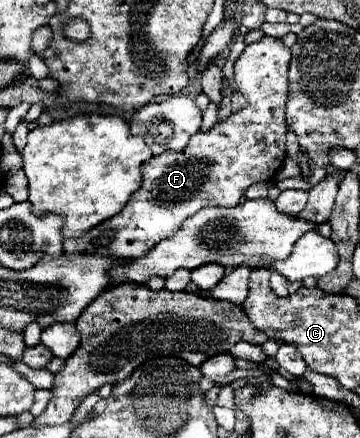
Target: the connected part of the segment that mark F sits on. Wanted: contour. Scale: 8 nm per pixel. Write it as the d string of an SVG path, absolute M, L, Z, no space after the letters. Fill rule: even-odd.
M262 37L260 41L248 45L242 55L234 63L234 83L240 95L248 101L246 107L234 111L226 121L218 121L208 131L198 131L190 137L188 145L176 153L162 153L158 157L150 157L142 165L142 185L132 193L130 201L124 209L112 217L96 225L92 231L86 231L82 237L64 239L64 253L100 253L100 255L116 255L116 257L144 257L156 241L164 237L172 237L176 229L180 229L182 221L192 217L204 207L220 205L234 207L240 203L244 191L258 181L264 181L278 171L280 163L286 159L286 119L284 107L288 101L288 67L290 67L292 51L276 37Z

